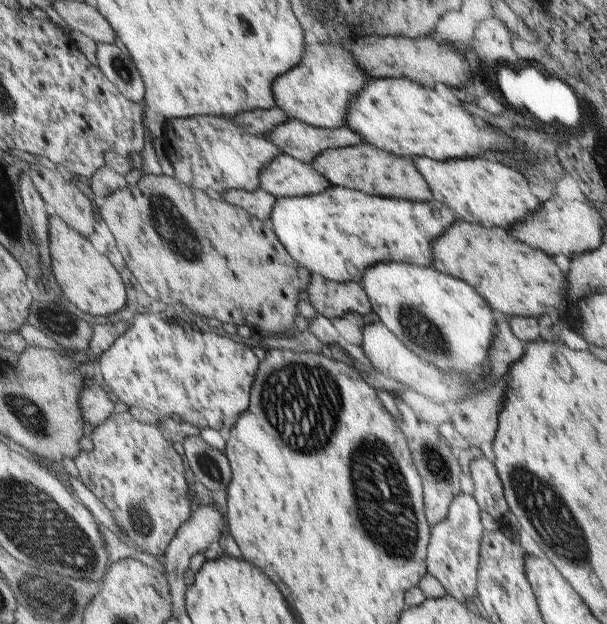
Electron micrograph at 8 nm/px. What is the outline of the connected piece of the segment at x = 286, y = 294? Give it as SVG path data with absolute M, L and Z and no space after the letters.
M145 174L136 184L128 185L126 188L108 195L99 201L99 208L104 223L111 231L117 247L126 259L128 269L133 273L140 287L151 298L158 299L167 306L187 311L190 315L197 314L205 318L214 317L220 322L232 323L243 331L248 328L261 328L265 331L282 334L289 329L295 329L295 317L298 315L297 303L299 303L301 291L307 291L310 286L313 274L287 251L268 221L260 220L242 207L237 207L225 200L211 199L205 191L180 182L177 177L155 174Z

